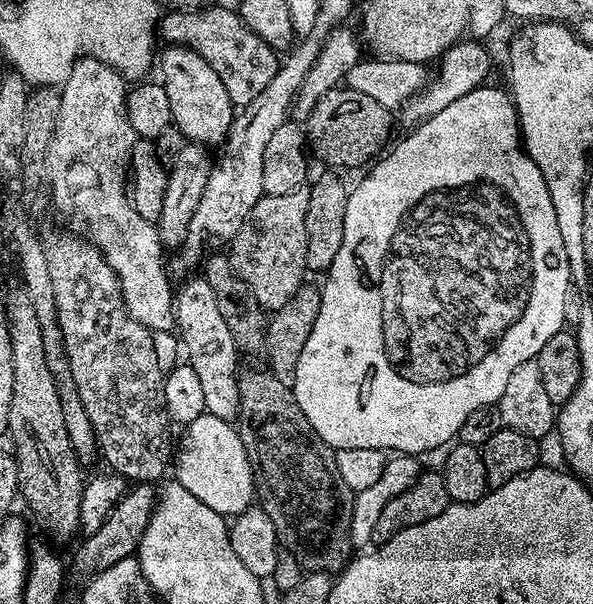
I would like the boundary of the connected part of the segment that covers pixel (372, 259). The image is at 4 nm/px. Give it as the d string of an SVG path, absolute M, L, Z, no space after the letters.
M482 86L471 90L471 94L463 94L463 98L459 98L459 102L451 102L451 106L447 106L447 110L439 110L439 114L416 125L410 131L413 132L410 136L403 137L393 149L390 147L373 165L378 164L357 185L352 185L347 198L347 218L343 218L343 246L339 246L339 254L335 254L335 262L331 262L329 271L324 273L325 285L320 285L319 288L321 294L319 318L315 318L315 326L311 326L312 336L329 336L329 444L333 440L373 440L373 448L392 450L397 454L422 454L421 452L429 452L432 448L442 447L441 449L444 449L460 433L463 421L474 410L496 405L511 378L511 373L515 370L515 366L528 360L536 360L539 350L547 343L547 338L551 338L551 334L558 332L559 326L565 324L567 311L565 299L569 296L569 288L571 292L571 277L567 250L563 246L563 238L557 235L555 202L551 202L551 194L547 190L547 182L543 178L539 166L535 166L535 162L523 147L517 119L517 107L513 105L510 93L504 87L502 87L503 89L489 87Z

